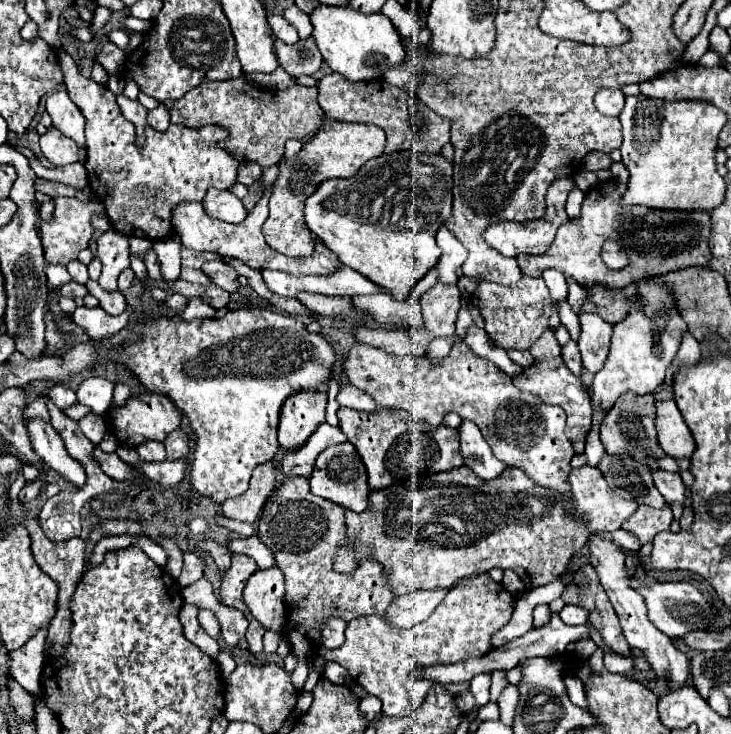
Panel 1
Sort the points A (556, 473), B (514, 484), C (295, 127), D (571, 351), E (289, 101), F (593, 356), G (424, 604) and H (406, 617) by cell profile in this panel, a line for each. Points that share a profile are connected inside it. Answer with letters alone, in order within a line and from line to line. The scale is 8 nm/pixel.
A
B
C E
D
F
G H

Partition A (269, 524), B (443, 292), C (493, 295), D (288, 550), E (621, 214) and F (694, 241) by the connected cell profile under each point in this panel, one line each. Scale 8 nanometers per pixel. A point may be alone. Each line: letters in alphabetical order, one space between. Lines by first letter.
A D
B
C
E F

